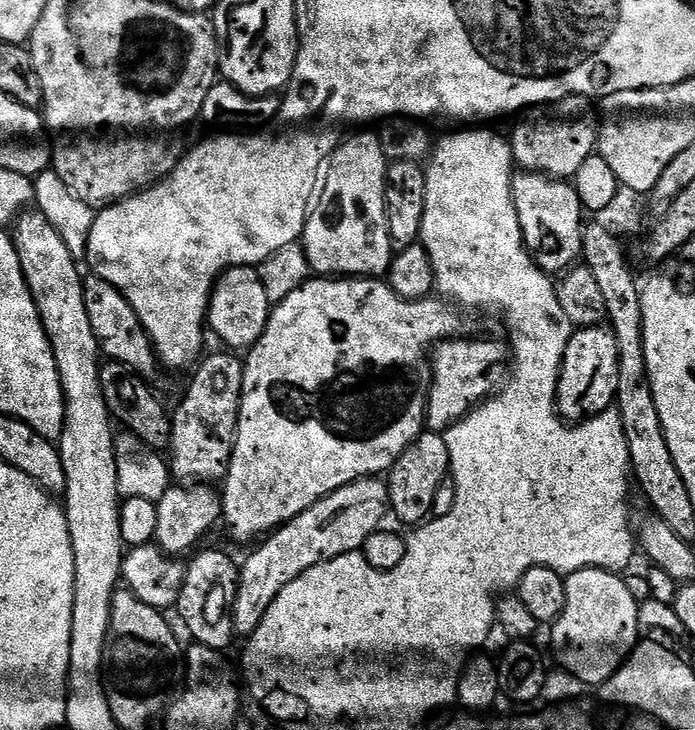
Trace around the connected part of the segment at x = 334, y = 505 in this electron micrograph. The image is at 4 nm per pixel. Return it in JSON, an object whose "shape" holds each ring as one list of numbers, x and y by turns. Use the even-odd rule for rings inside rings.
{"shape":[[365,478,323,496,314,502,314,506,302,510,302,514,287,520,275,532,263,537,238,568,236,597,232,607,236,636,252,636,262,618,266,618,266,610,274,606,274,598,278,598,278,594,282,594,284,587,294,582,294,578,306,574,310,566,359,553,366,538,381,531,383,524,380,523,389,512,387,483,380,478]]}

